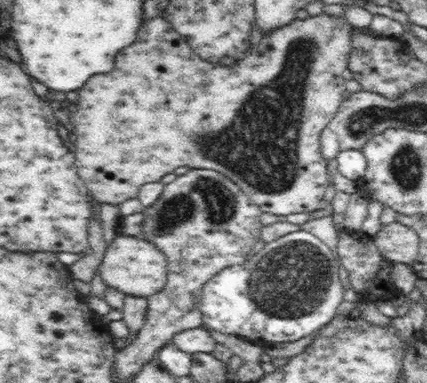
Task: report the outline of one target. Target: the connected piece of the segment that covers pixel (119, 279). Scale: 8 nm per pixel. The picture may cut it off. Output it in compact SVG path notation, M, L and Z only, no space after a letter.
M118 233L107 245L98 271L107 287L115 287L125 296L148 298L150 295L163 291L165 287L168 273L167 256L151 240Z

